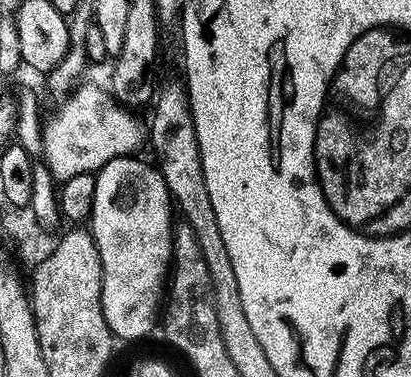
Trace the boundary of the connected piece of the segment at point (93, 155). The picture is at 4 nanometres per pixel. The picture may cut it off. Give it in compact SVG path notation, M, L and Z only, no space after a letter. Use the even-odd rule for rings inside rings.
M78 84L77 88L58 104L62 105L49 118L46 116L43 121L41 130L43 164L57 183L65 182L80 173L96 174L109 160L116 157L128 157L137 151L133 149L139 148L143 143L145 145L147 141L146 122L140 121L136 117L138 114L132 108L126 108L118 102L104 84L103 86L85 84Z

